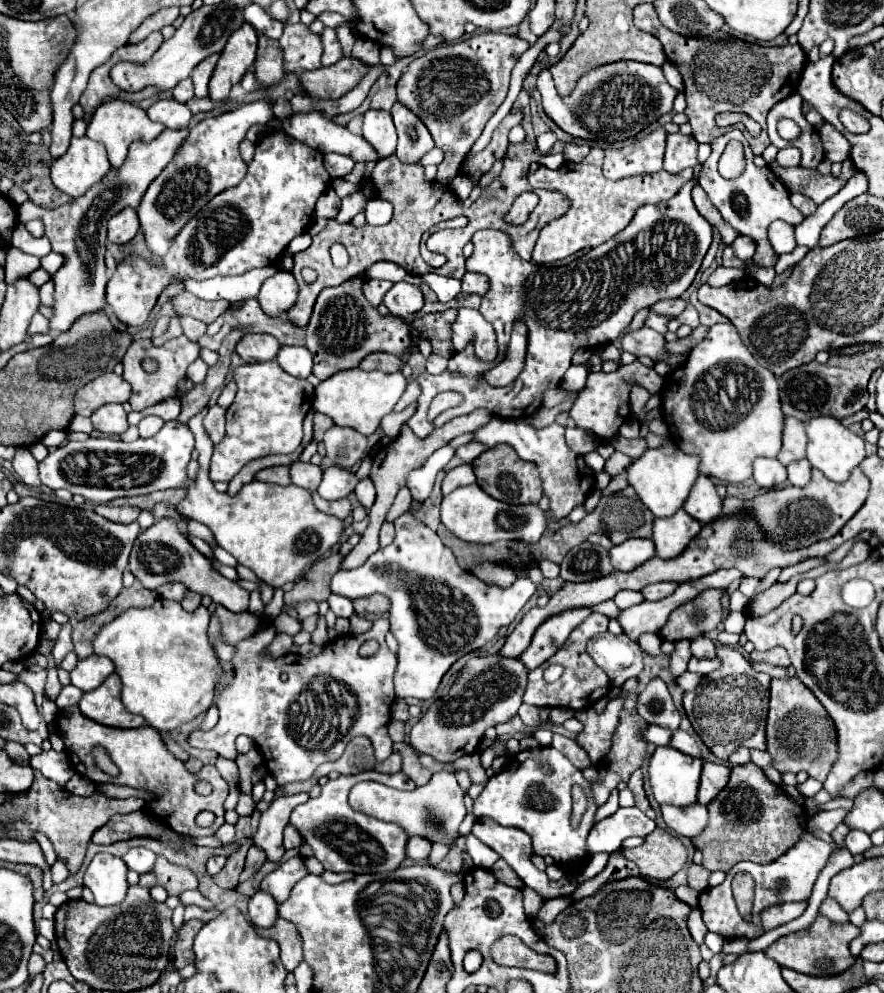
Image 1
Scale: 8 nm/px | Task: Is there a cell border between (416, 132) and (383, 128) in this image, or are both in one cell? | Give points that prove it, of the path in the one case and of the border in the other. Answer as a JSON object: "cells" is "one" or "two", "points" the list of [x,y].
{"cells":"two","points":[[390,111],[396,128],[396,133],[398,134],[398,144],[395,153]]}

